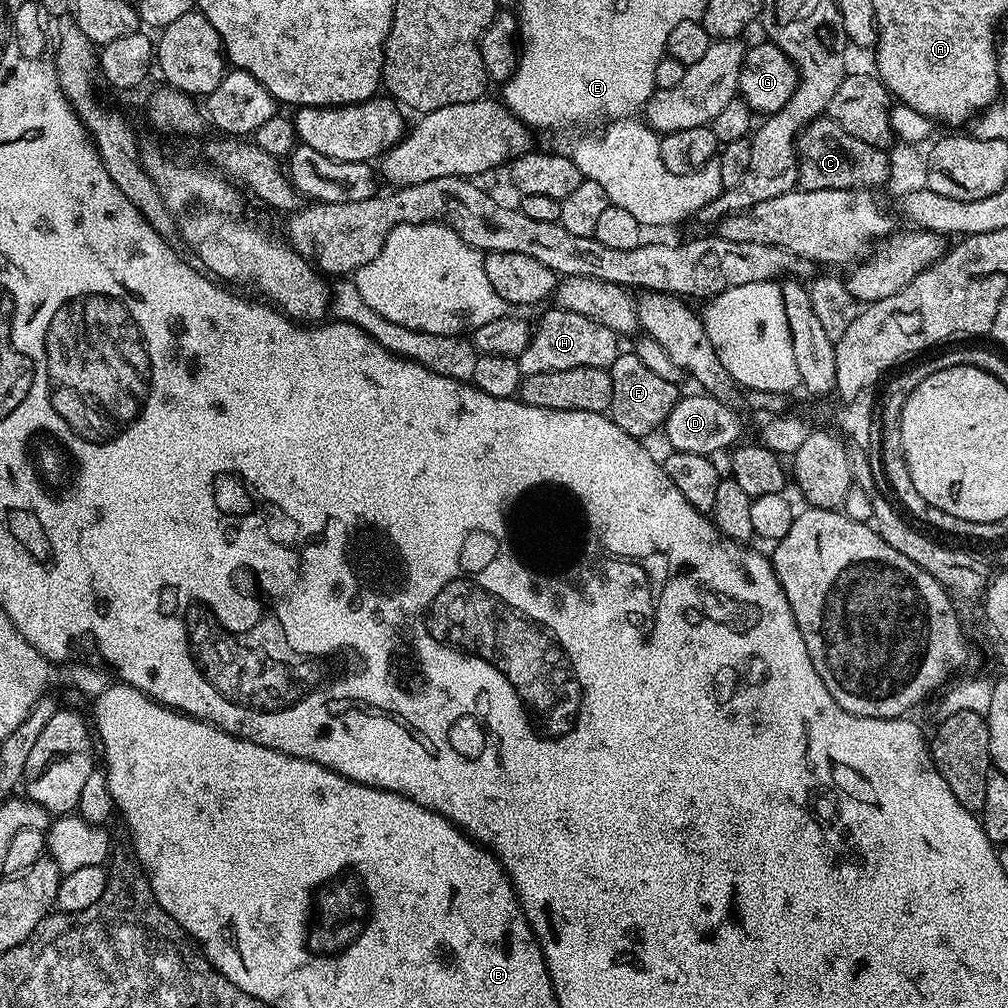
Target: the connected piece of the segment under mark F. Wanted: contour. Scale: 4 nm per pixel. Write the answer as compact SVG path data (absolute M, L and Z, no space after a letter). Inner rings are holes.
M621 351L620 357L612 363L608 369L610 374L610 382L614 382L614 398L610 409L610 419L617 424L622 430L626 430L626 434L637 438L645 438L651 432L659 433L663 429L664 424L668 420L670 410L674 410L674 406L680 400L682 395L681 389L676 389L677 385L673 381L666 378L658 378L658 374L653 374L644 363L637 358L635 351Z

